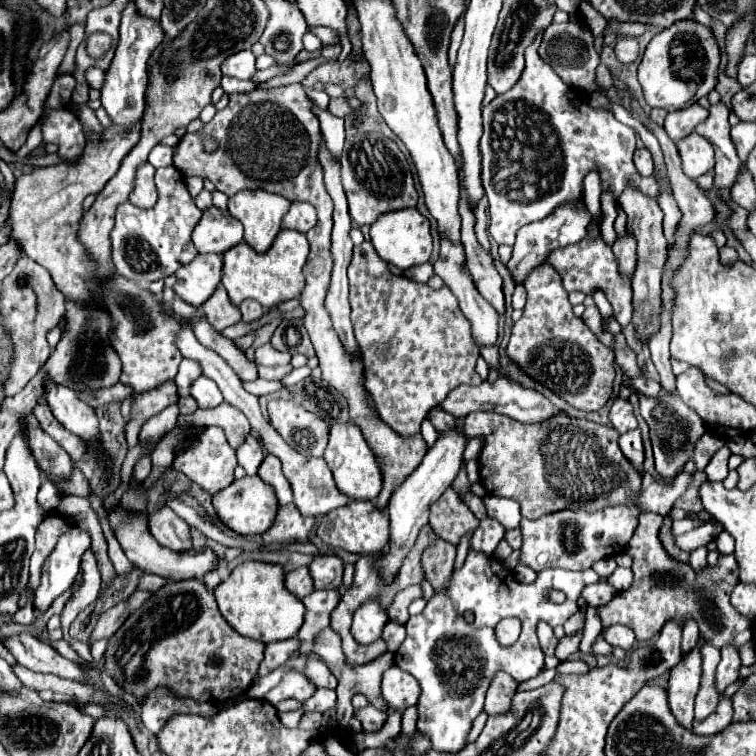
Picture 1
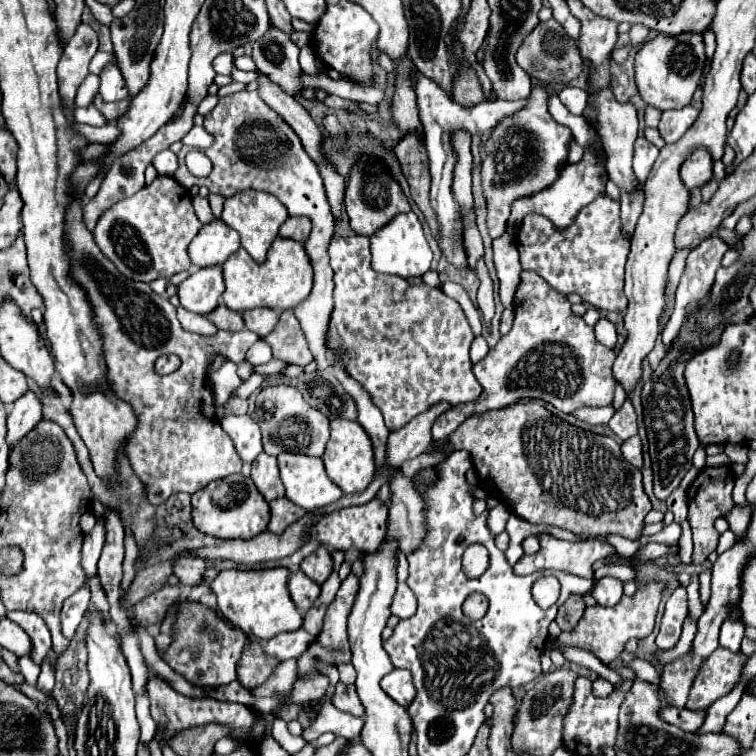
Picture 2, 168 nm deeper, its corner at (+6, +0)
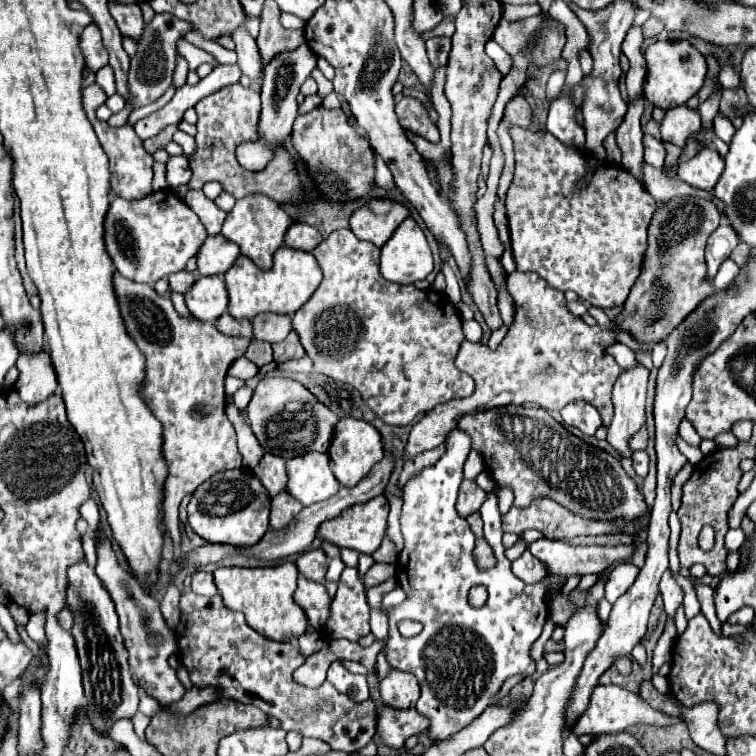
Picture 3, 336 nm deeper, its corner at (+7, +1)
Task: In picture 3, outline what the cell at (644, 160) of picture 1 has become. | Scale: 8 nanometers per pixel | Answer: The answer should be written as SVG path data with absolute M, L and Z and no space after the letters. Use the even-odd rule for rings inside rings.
M644 136L644 160L654 166L654 168L662 168L664 166L664 158L666 158L666 148L662 144L662 140L656 140L654 136Z

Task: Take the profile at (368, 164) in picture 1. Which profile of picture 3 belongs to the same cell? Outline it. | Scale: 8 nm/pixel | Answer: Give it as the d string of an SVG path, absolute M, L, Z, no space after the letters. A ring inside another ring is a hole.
M372 200L366 208L352 214L350 228L358 240L366 240L382 248L406 216L408 210L400 202Z

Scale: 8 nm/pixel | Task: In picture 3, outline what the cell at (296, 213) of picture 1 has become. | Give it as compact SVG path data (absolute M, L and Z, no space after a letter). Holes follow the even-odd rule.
M292 224L284 236L284 244L288 248L294 248L294 250L304 250L304 252L312 252L320 242L322 242L322 234L310 226L310 224Z

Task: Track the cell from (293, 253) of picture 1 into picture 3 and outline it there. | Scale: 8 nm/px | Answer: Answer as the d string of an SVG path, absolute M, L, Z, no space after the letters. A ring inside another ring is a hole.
M282 246L274 254L274 268L264 272L260 268L254 268L250 260L244 256L238 256L238 262L224 274L226 288L228 288L228 312L230 316L242 320L254 320L254 316L264 312L276 312L276 314L288 314L292 316L292 310L302 308L310 296L316 292L316 288L322 282L322 270L316 262L316 258L310 252L290 250L288 246Z

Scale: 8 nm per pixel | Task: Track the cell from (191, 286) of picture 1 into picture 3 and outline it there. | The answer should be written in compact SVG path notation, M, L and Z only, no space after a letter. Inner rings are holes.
M196 278L196 284L186 292L186 306L200 322L218 320L228 308L228 294L222 278Z

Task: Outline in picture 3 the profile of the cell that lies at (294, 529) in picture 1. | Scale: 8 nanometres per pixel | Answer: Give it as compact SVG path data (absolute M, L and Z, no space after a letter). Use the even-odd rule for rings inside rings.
M282 490L278 496L272 498L272 512L270 512L270 526L274 530L282 530L286 528L296 514L302 510L302 504L292 498L286 490Z

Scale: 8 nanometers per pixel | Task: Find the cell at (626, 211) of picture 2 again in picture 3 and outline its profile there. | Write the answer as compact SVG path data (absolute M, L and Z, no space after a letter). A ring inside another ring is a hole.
M644 94L634 98L628 104L628 114L622 126L616 130L616 144L622 152L622 166L642 182L642 162L644 162L644 146L642 146L642 126L640 118L644 114Z

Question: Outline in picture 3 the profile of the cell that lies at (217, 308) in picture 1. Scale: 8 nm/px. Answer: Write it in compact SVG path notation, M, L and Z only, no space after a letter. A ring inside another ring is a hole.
M222 314L222 318L218 318L216 328L226 334L226 336L244 336L244 338L254 338L254 330L252 330L252 322L238 322L236 318L230 318L230 314Z

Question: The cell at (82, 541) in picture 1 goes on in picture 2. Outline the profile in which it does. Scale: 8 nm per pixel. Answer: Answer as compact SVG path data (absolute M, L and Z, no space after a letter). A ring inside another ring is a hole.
M9 611L7 617L11 621L15 621L17 625L21 625L25 629L25 633L31 637L31 643L33 643L31 659L37 665L41 665L41 659L45 657L47 649L51 647L51 633L49 633L49 627L43 623L43 617L35 611Z

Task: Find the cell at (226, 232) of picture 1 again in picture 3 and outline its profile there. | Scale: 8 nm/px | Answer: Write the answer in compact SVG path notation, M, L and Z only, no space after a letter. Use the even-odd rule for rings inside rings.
M208 236L202 248L198 250L198 274L200 276L218 276L224 274L240 256L238 246L230 240L218 236Z

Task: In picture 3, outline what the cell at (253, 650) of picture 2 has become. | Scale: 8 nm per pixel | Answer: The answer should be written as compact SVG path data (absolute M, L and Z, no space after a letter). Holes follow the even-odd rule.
M186 590L180 598L180 624L176 626L178 658L190 672L196 688L216 688L220 698L258 706L264 714L280 720L282 730L300 732L306 738L320 738L340 752L360 752L376 728L376 702L352 700L338 692L330 682L320 688L306 688L294 682L292 672L306 662L298 646L268 640L252 630L242 612L228 610L222 596L206 598Z

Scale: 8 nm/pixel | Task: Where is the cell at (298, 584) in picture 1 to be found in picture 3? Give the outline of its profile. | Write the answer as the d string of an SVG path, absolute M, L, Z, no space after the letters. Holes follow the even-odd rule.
M300 576L294 600L298 606L302 606L314 630L324 630L330 616L330 602L332 602L326 592L326 586L320 582L310 582Z

